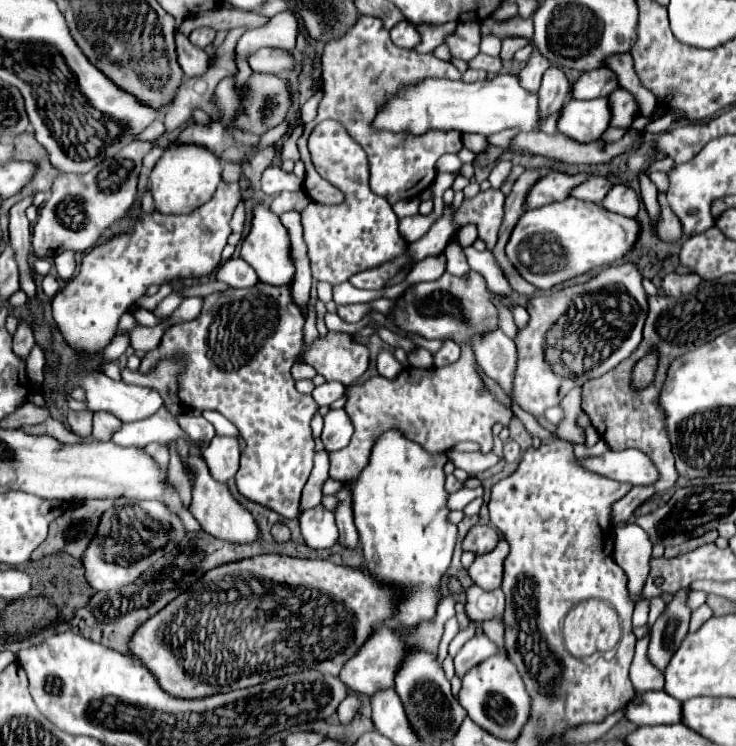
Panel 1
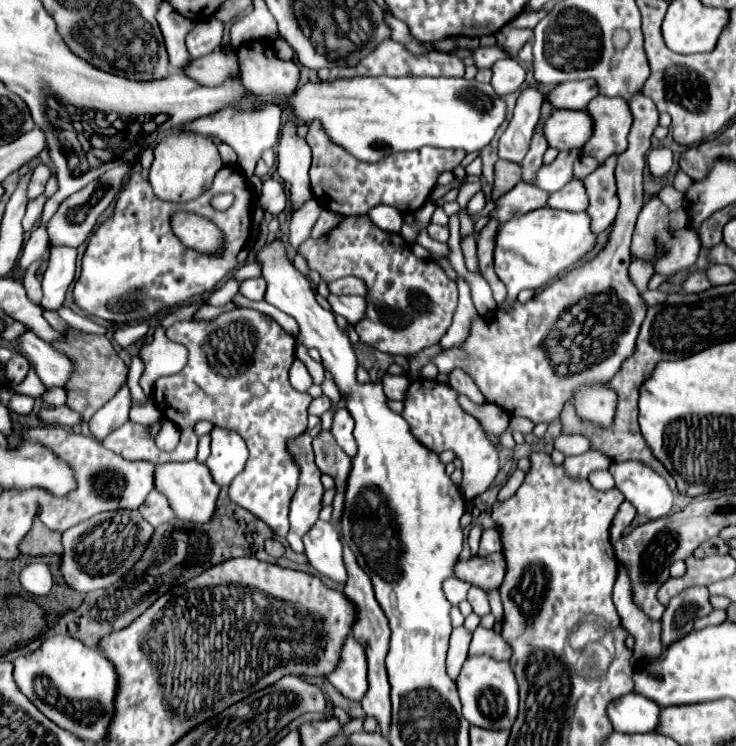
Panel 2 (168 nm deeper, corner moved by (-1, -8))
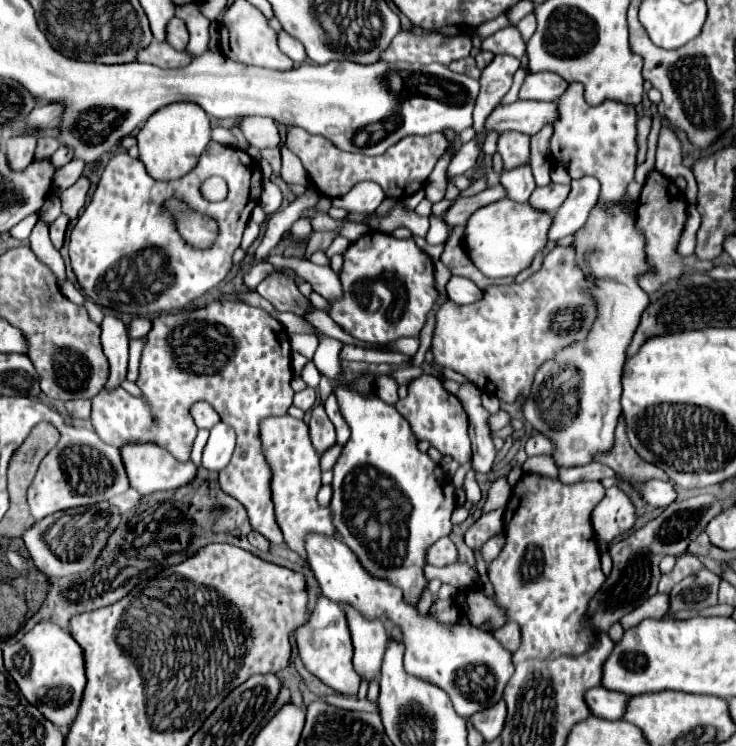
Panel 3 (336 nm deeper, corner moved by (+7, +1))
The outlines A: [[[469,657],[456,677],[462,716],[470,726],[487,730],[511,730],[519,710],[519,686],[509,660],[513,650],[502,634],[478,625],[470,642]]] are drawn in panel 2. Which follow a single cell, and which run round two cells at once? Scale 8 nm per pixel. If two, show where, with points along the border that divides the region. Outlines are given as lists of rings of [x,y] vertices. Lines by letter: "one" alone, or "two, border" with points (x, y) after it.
A: two, border (469, 655), (483, 653), (497, 660), (508, 661)

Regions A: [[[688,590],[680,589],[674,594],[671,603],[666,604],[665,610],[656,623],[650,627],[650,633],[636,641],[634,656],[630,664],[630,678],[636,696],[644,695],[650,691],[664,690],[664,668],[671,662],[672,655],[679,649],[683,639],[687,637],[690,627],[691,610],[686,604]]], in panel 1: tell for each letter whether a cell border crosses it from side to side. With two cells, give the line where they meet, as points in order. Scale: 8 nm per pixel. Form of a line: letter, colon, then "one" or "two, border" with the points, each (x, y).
A: two, border (648, 635), (647, 659), (662, 672)

